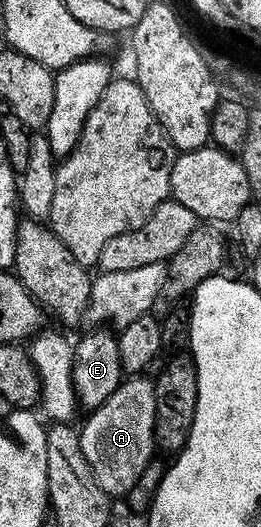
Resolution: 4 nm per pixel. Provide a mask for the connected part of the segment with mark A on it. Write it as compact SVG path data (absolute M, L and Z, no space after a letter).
M138 374L133 378L123 379L121 386L100 406L95 412L89 413L83 422L82 428L78 432L78 441L80 450L96 478L96 482L106 491L111 498L125 497L127 492L136 486L140 474L152 463L153 452L156 452L156 441L154 427L157 418L157 396L154 389L155 381L147 378L145 375Z

